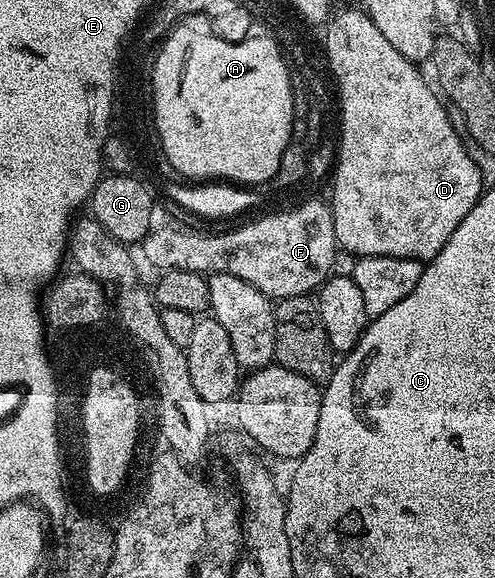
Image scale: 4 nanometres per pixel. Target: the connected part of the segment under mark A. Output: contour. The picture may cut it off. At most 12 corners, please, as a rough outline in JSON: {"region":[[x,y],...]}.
{"region":[[170,29],[158,45],[167,164],[263,186],[293,130],[270,35]]}

